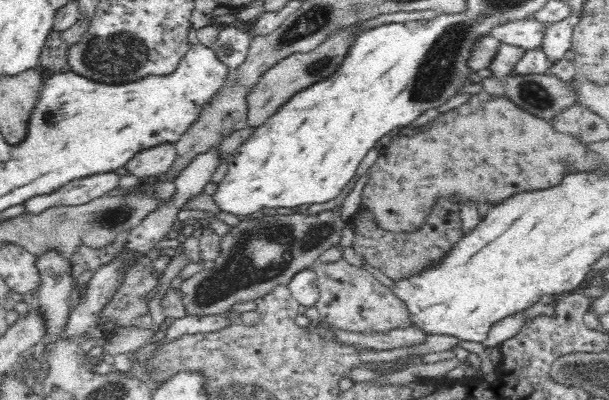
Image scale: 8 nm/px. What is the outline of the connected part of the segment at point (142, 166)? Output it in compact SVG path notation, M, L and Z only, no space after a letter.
M162 143L158 146L137 153L127 164L129 174L148 177L155 180L163 176L177 160L178 154L173 143Z

